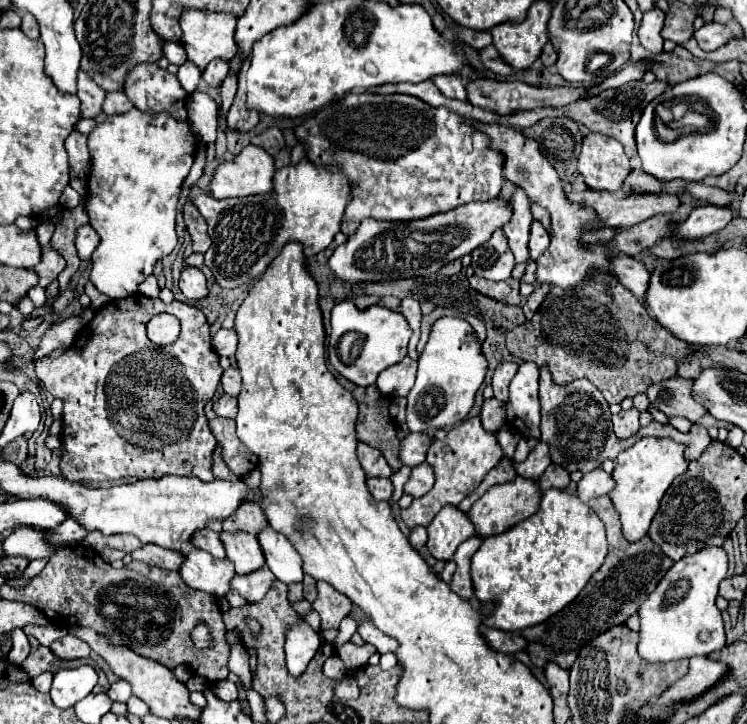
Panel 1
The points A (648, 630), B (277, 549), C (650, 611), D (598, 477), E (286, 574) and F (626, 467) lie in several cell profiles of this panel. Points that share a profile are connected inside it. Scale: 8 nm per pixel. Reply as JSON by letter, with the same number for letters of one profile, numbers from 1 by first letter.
{"A":1,"B":2,"C":1,"D":3,"E":2,"F":4}

